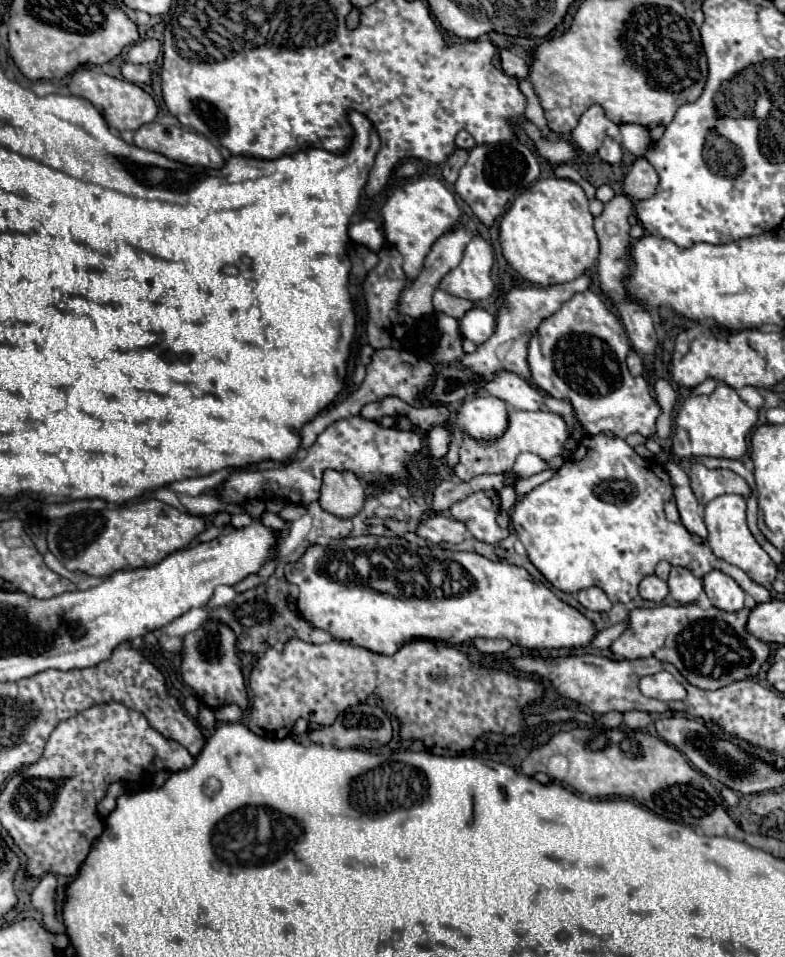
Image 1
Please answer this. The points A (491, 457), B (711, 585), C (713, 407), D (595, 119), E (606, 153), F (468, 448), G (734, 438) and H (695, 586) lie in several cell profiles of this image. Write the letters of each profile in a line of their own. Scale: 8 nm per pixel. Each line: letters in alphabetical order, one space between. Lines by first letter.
A F
B
C G
D
E
H

